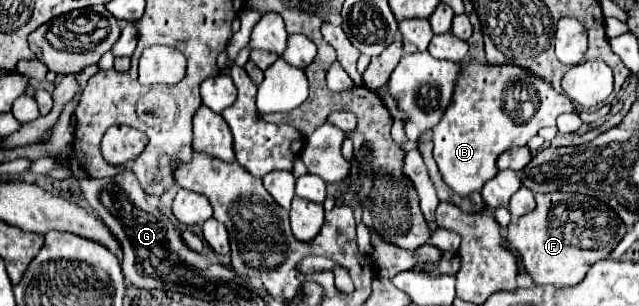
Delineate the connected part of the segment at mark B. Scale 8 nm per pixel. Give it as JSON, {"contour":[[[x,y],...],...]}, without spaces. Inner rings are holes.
{"contour":[[[469,62],[461,66],[459,80],[455,84],[455,96],[445,110],[441,122],[433,130],[433,158],[439,166],[443,182],[459,196],[469,196],[471,192],[481,192],[483,184],[497,174],[497,156],[511,146],[525,146],[531,136],[543,126],[555,126],[555,118],[563,112],[577,112],[573,102],[553,90],[545,80],[535,78],[517,66],[487,66],[479,62]],[[511,82],[527,82],[535,94],[539,94],[539,106],[527,122],[515,122],[503,106],[503,94]]]}

